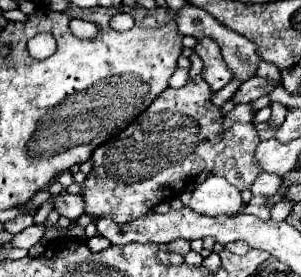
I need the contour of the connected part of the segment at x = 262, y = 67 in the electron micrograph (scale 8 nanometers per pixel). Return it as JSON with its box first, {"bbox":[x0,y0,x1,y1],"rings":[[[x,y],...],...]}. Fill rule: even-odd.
{"bbox":[257,62,279,82],"rings":[[[259,62],[259,68],[257,68],[257,74],[263,76],[263,78],[271,78],[275,82],[279,82],[279,70],[273,66],[273,64],[267,64],[267,62]]]}

